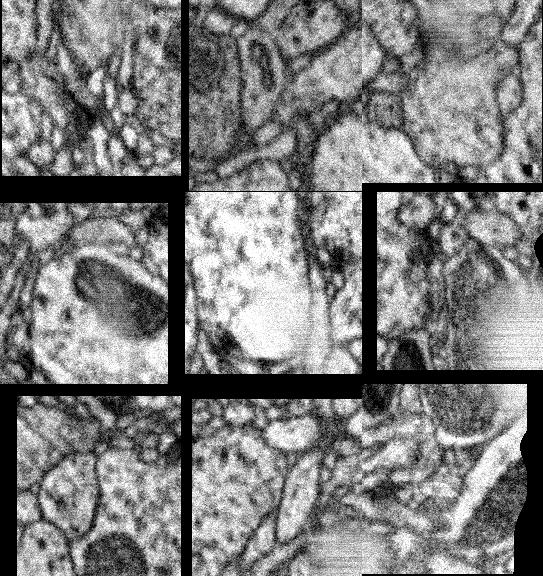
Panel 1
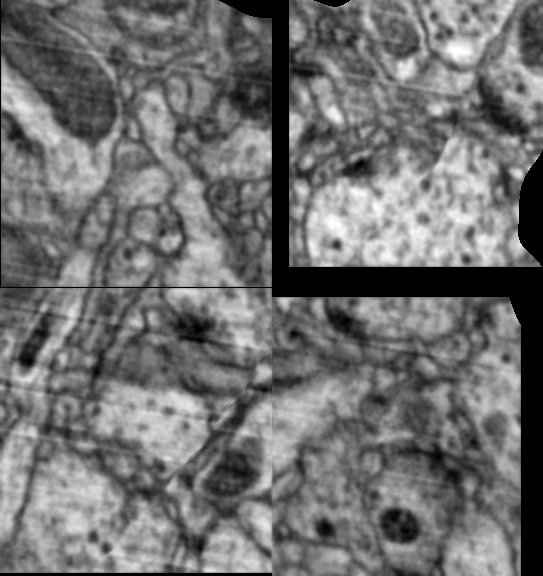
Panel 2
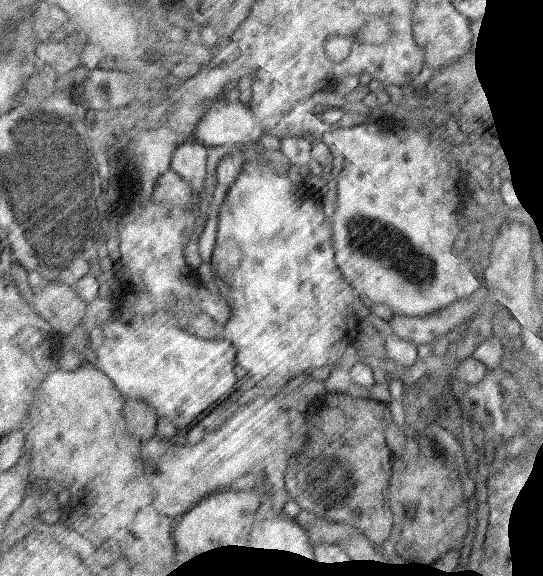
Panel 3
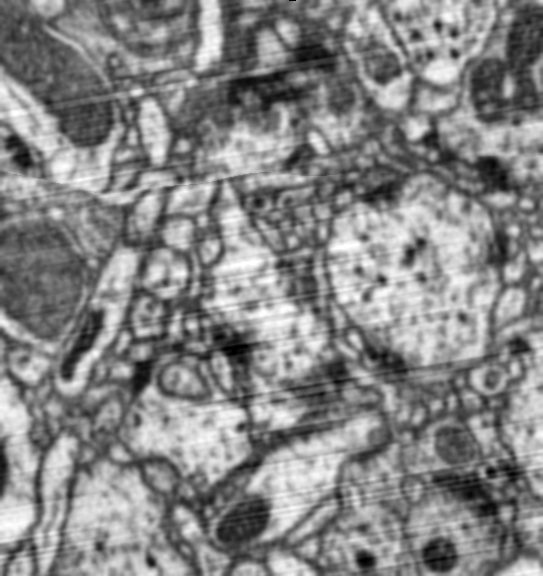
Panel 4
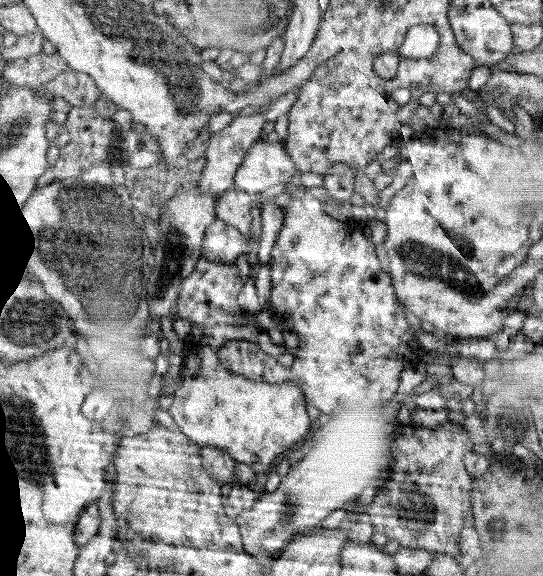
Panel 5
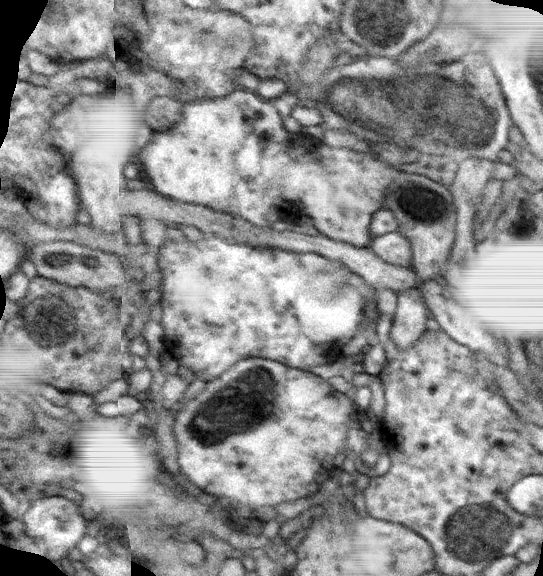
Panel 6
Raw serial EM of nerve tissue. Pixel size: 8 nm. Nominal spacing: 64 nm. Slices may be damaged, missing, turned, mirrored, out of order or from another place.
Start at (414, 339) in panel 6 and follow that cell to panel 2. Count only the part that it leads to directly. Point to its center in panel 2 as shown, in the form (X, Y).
(139, 187)

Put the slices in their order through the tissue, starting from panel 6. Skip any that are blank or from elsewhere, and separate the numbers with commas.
6, 1, 3, 5, 4, 2

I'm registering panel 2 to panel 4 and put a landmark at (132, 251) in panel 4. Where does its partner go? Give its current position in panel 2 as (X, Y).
(93, 241)

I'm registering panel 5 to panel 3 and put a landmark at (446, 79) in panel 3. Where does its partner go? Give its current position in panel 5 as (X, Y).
(496, 83)

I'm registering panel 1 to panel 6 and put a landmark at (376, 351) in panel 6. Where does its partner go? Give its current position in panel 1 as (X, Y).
(248, 414)

